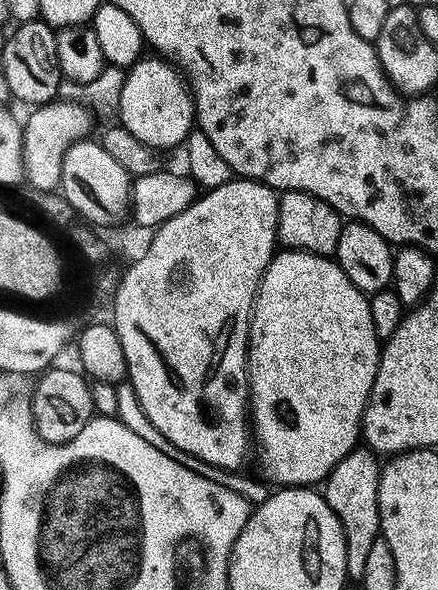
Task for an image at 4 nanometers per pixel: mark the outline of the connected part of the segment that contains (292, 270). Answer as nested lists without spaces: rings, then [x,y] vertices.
[[[279,250],[258,286],[248,344],[248,415],[256,436],[256,455],[262,458],[261,474],[271,484],[282,487],[321,484],[359,446],[362,414],[376,381],[379,354],[380,340],[372,325],[367,292],[352,285],[333,258],[313,255],[310,251]]]

